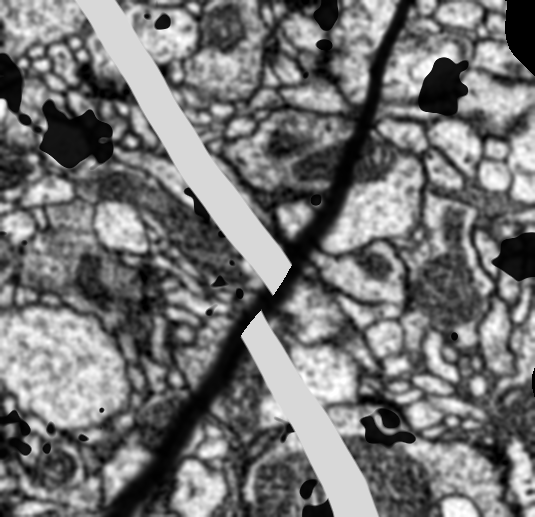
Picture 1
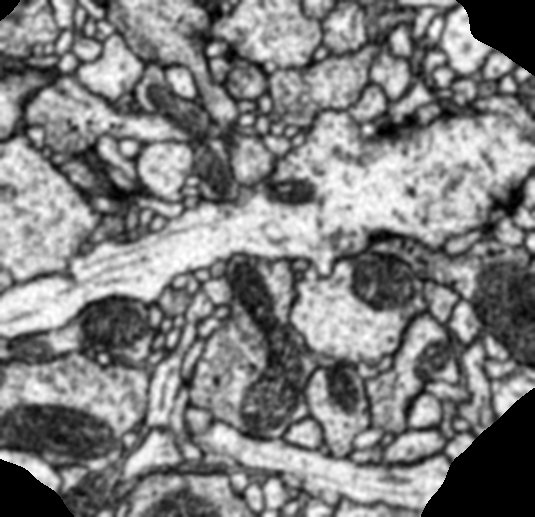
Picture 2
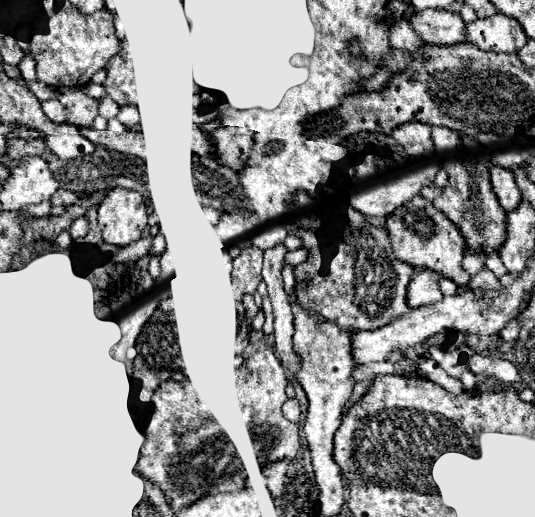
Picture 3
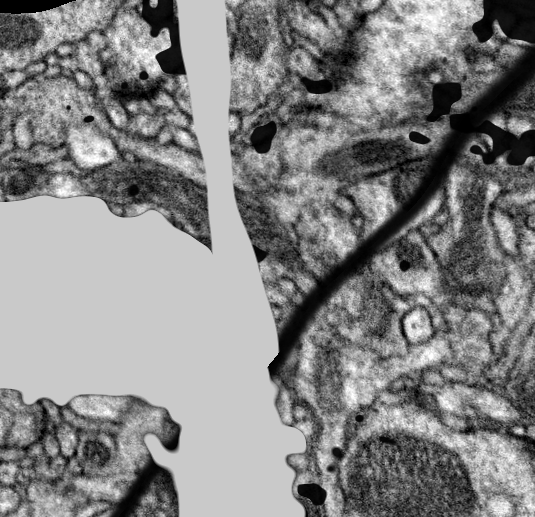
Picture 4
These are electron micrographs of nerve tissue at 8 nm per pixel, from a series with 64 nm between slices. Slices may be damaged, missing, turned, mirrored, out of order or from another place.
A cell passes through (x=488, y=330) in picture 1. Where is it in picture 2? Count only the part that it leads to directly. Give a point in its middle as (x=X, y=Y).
(x=410, y=446)

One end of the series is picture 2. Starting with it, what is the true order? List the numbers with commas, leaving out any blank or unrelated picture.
2, 3, 4, 1

